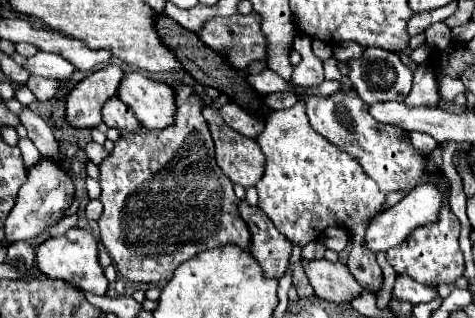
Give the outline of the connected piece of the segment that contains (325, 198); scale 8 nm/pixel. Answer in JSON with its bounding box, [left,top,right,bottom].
[255,99,385,295]

